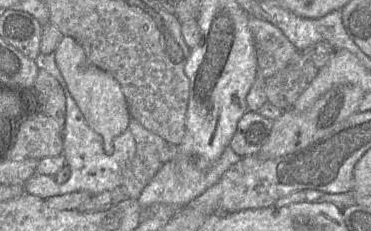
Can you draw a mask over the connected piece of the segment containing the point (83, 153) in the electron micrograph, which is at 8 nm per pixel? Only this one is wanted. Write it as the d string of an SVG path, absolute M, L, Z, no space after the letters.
M55 52L42 55L39 60L40 68L44 68L61 85L66 99L66 115L63 128L63 152L66 164L70 167L70 178L63 184L56 182L54 176L35 173L28 178L24 185L25 193L39 196L43 199L85 191L92 196L105 191L111 191L123 183L125 168L129 165L136 152L136 142L132 132L126 129L113 139L113 152L106 154L104 138L95 132L86 122L81 110L72 97L66 81L55 62Z

